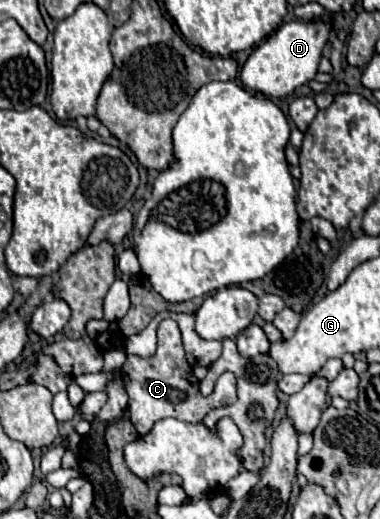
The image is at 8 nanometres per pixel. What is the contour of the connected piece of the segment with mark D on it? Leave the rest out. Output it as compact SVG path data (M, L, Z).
M288 22L270 34L246 60L240 72L242 84L252 92L262 92L268 98L284 98L298 86L312 80L318 72L322 48L326 46L330 24L326 22Z

